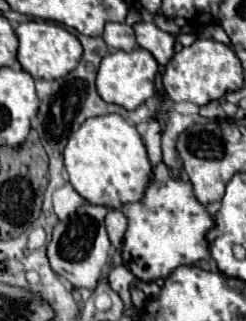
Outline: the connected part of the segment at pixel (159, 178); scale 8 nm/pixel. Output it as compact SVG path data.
M164 162L154 166L154 178L146 188L144 198L134 204L124 204L122 212L128 218L122 260L138 280L164 280L178 266L190 266L208 256L204 234L214 226L214 222L206 208L196 200L192 186L184 180L174 180Z

